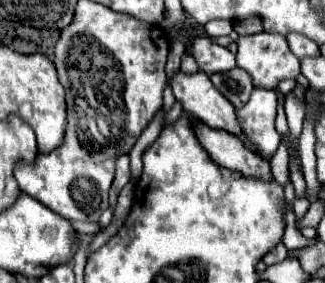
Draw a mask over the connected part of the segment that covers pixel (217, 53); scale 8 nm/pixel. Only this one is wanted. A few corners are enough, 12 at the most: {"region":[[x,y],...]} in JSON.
{"region":[[201,36],[193,58],[207,76],[237,66],[235,54]]}

